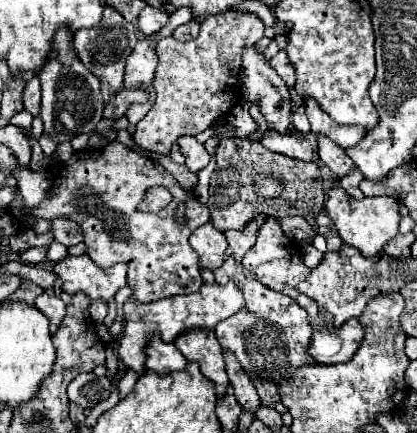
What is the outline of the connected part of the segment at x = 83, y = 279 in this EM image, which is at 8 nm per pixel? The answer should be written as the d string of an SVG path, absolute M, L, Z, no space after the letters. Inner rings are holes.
M67 255L55 263L53 271L63 279L63 291L69 295L83 291L93 301L99 297L109 301L121 287L127 285L127 269L123 263L101 269L89 255Z

